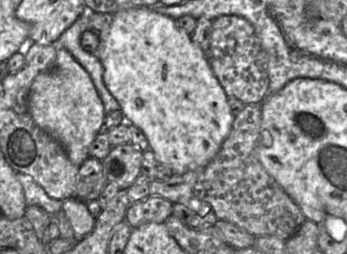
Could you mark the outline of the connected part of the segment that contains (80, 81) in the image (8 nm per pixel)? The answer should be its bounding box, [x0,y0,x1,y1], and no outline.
[27,47,105,166]

